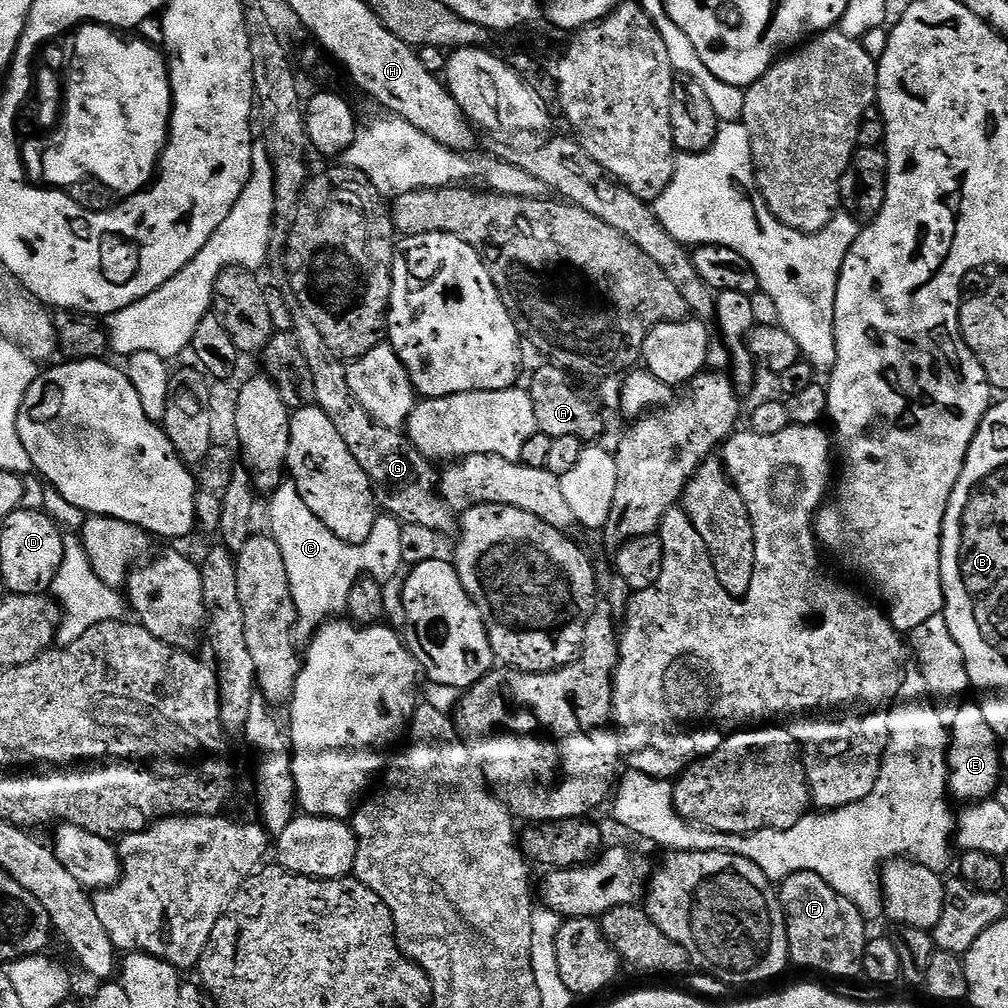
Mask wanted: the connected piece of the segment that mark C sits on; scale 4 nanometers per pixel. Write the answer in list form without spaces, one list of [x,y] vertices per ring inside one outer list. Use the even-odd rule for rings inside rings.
[[[285,482],[278,485],[269,500],[272,500],[268,504],[268,516],[272,519],[270,535],[278,542],[278,550],[282,550],[282,558],[286,561],[286,574],[290,578],[290,590],[301,625],[309,624],[309,629],[315,630],[329,618],[339,617],[347,609],[350,590],[354,590],[357,582],[364,577],[389,582],[388,580],[394,579],[396,575],[401,575],[400,567],[404,564],[405,529],[395,516],[377,515],[374,530],[370,538],[366,538],[366,542],[347,544],[342,542],[342,538],[334,538],[334,534],[330,534],[330,530],[326,530],[326,526],[318,522],[318,514],[314,514],[314,510],[310,510],[310,506],[302,502],[302,494],[298,494],[295,484]]]

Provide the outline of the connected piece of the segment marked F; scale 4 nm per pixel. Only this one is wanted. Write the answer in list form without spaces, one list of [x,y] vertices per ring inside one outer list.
[[[809,872],[790,874],[790,878],[779,881],[778,891],[786,918],[789,961],[795,967],[797,964],[828,976],[859,977],[864,970],[864,951],[870,931],[858,906],[850,898],[838,895],[818,874]]]

